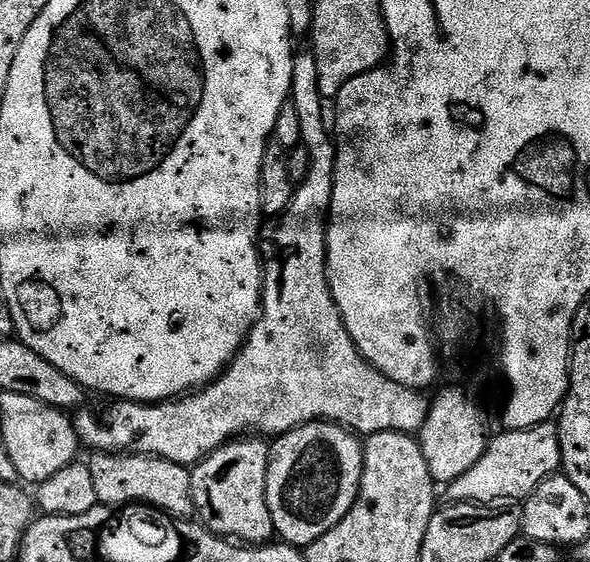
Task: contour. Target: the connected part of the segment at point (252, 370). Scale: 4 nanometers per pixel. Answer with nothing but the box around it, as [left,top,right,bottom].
[71,50,430,465]

